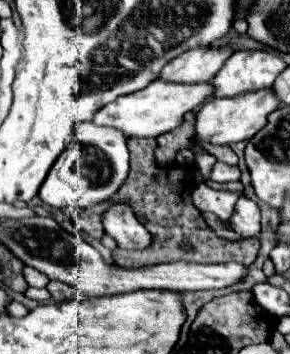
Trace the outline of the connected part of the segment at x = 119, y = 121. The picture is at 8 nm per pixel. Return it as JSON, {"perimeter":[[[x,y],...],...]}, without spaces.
{"perimeter":[[[156,80],[148,88],[126,94],[104,106],[102,110],[96,112],[94,124],[98,126],[110,126],[122,130],[130,138],[156,138],[164,132],[170,132],[178,128],[184,120],[184,114],[188,110],[194,110],[204,104],[204,100],[214,98],[214,86],[210,82],[200,82],[200,84],[178,84],[178,82],[164,82]]]}

